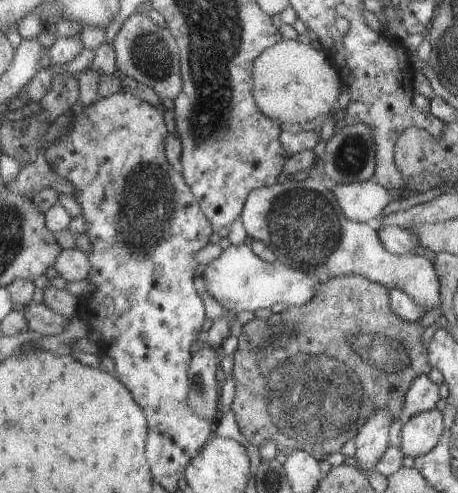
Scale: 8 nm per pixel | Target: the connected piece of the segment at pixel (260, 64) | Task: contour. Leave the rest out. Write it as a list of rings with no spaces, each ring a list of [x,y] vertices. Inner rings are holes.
[[[280,40],[252,62],[252,98],[255,98],[255,103],[264,115],[279,121],[283,127],[288,128],[293,124],[304,125],[310,121],[318,123],[328,119],[337,109],[338,97],[343,87],[341,78],[323,52],[298,40]]]

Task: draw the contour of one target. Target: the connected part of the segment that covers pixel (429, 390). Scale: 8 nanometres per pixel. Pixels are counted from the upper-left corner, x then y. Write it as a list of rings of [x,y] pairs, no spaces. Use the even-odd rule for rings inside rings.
[[[426,375],[414,378],[404,396],[400,418],[407,419],[425,411],[435,410],[441,399],[438,388]]]

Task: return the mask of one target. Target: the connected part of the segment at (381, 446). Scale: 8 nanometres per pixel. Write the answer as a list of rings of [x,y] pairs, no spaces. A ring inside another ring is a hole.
[[[385,407],[376,408],[356,432],[355,457],[361,465],[367,467],[366,470],[362,470],[365,474],[376,467],[376,462],[389,448],[389,435],[393,419],[394,416],[388,414]]]

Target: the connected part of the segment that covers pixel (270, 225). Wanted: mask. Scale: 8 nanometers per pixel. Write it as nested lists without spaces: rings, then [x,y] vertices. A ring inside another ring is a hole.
[[[312,171],[309,177],[301,182],[293,179],[285,184],[277,183],[274,186],[256,189],[247,199],[243,213],[240,214],[240,220],[247,235],[272,250],[276,261],[280,262],[282,266],[290,266],[294,270],[298,268],[322,282],[326,278],[344,275],[365,277],[384,288],[402,290],[416,302],[416,306],[424,308],[424,314],[441,304],[440,284],[431,262],[421,255],[394,256],[394,254],[390,254],[380,243],[376,230],[373,230],[367,223],[356,223],[346,218],[329,185],[316,171]]]

